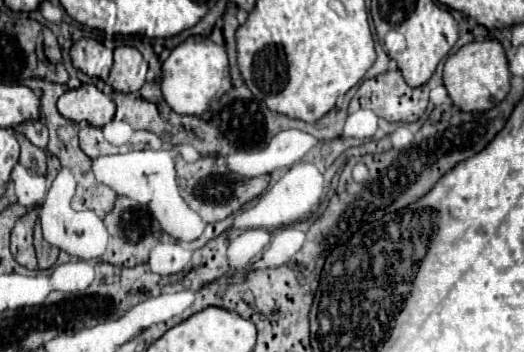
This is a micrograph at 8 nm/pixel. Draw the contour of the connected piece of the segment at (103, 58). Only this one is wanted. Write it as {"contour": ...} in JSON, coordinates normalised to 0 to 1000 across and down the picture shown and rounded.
{"contour":[[[149,111],[134,139],[137,185],[172,219],[206,224],[214,190],[214,145],[183,111]]]}

